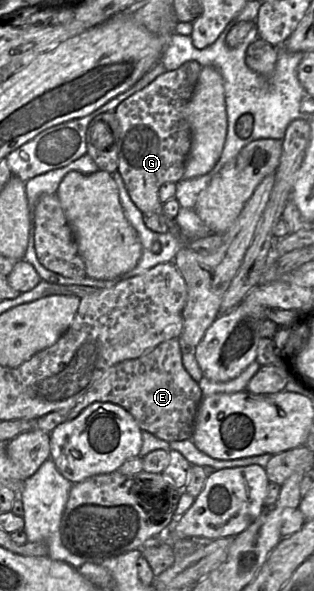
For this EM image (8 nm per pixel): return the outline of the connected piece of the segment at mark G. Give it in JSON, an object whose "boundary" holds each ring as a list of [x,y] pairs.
{"boundary":[[[187,61],[175,70],[167,70],[115,109],[120,127],[119,137],[115,141],[118,149],[117,170],[130,198],[143,214],[163,213],[158,196],[159,188],[164,183],[177,183],[183,179],[191,147],[191,129],[186,119],[186,105],[194,93],[201,67],[197,61]]]}

